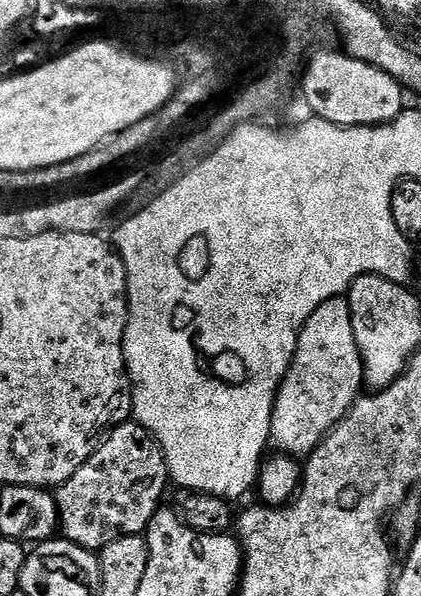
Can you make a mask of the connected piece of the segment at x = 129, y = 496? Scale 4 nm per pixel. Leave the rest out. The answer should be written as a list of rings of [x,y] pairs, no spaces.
[[[133,419],[123,425],[116,425],[80,467],[80,471],[76,471],[76,475],[72,475],[72,479],[68,479],[63,485],[57,486],[54,498],[58,504],[61,536],[85,549],[100,551],[108,543],[121,537],[145,534],[150,520],[154,518],[154,512],[163,504],[162,492],[166,485],[168,486],[166,460],[157,439]]]

